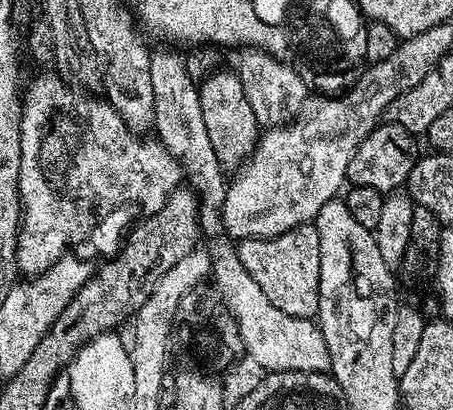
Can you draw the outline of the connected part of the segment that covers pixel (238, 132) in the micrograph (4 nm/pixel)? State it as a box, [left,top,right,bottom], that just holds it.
[199,69,259,168]

